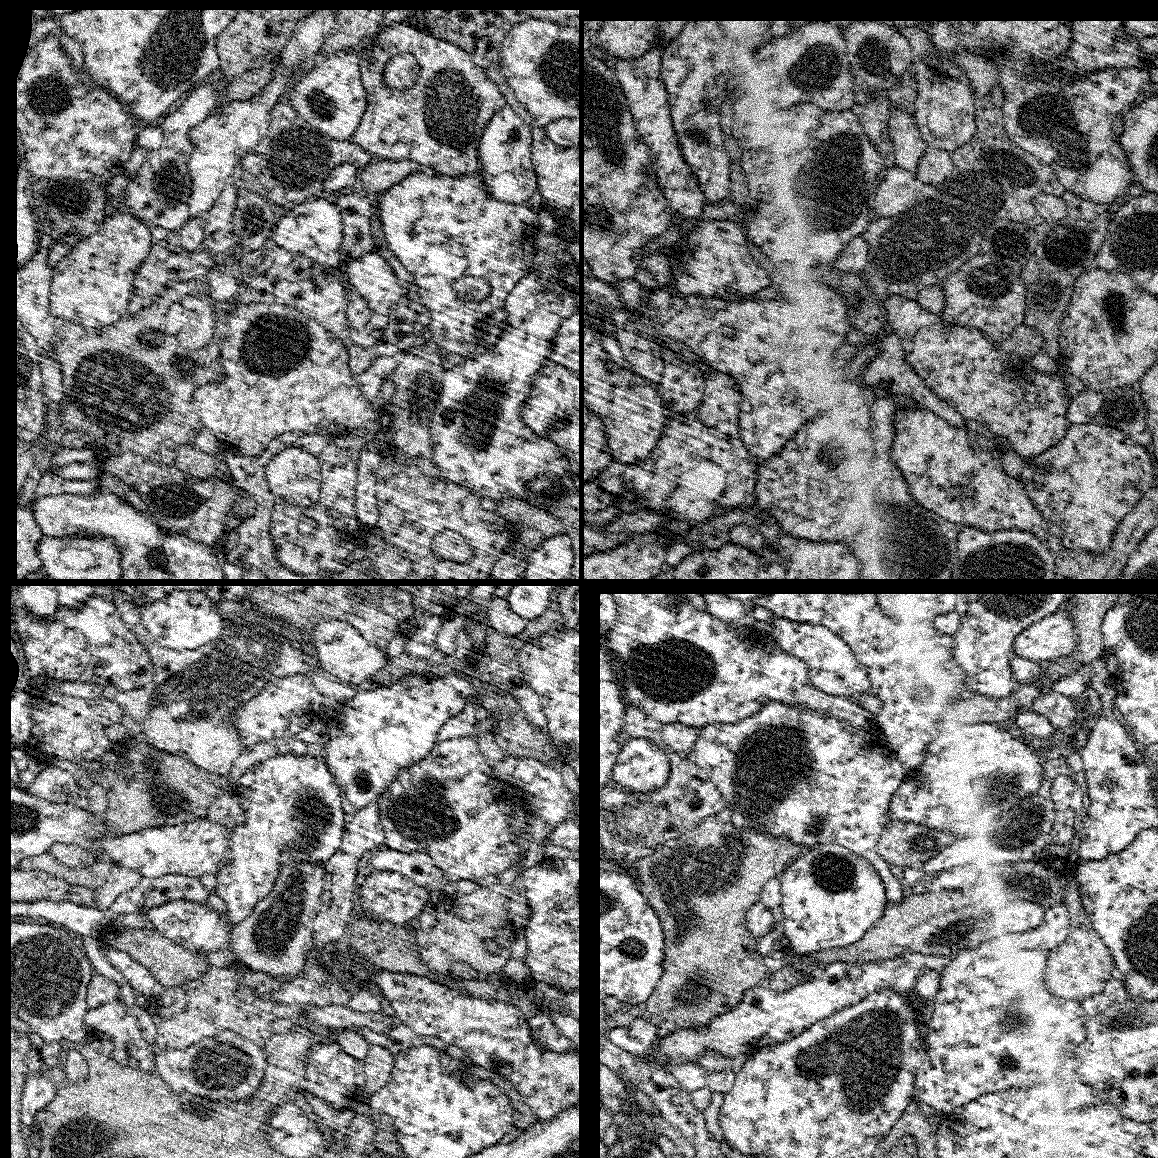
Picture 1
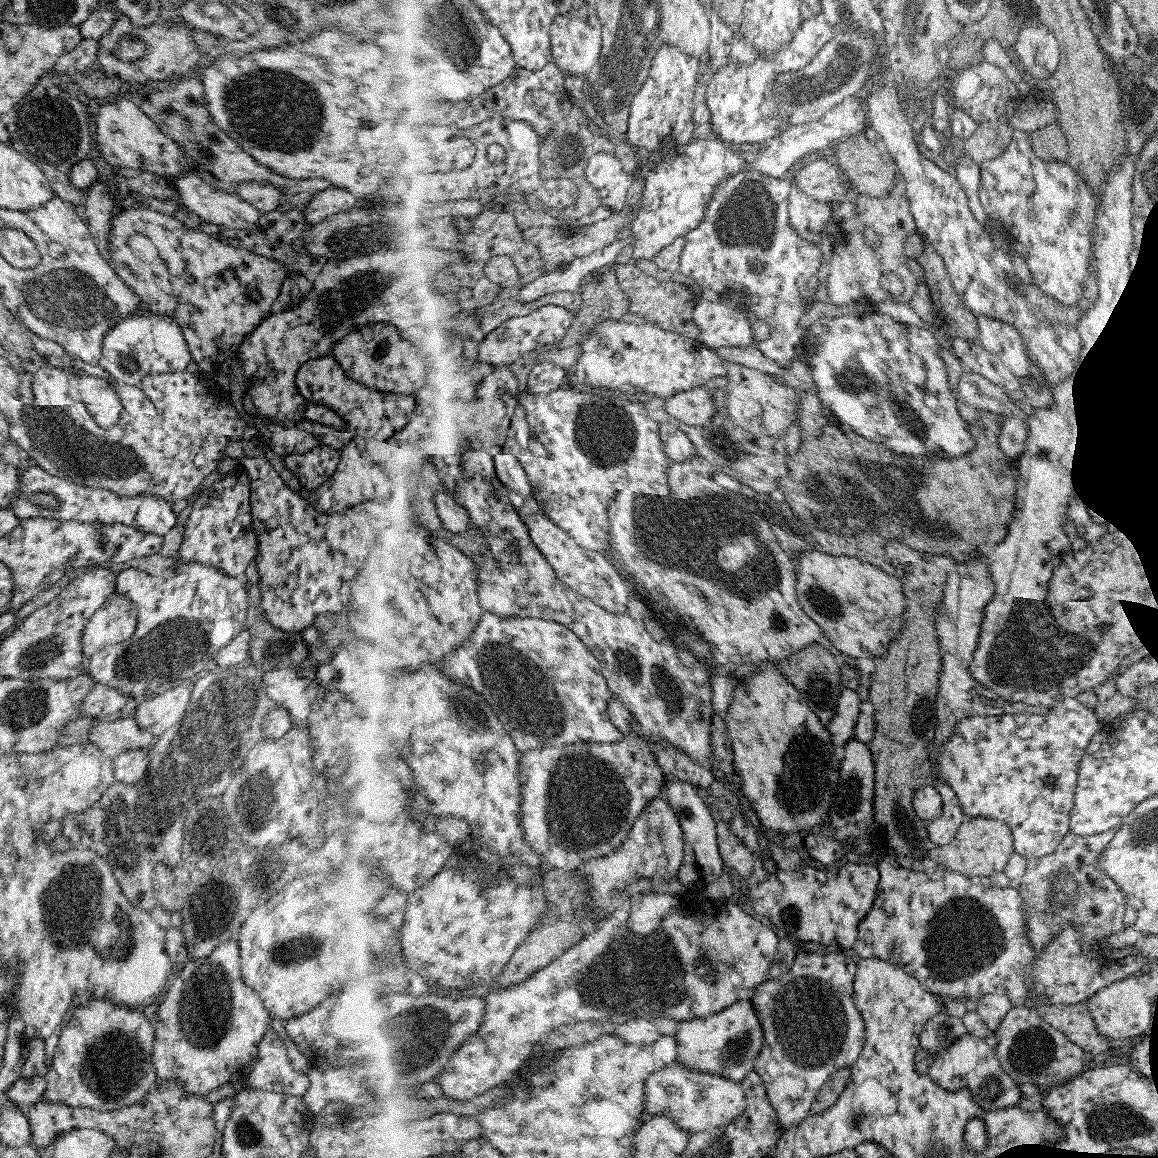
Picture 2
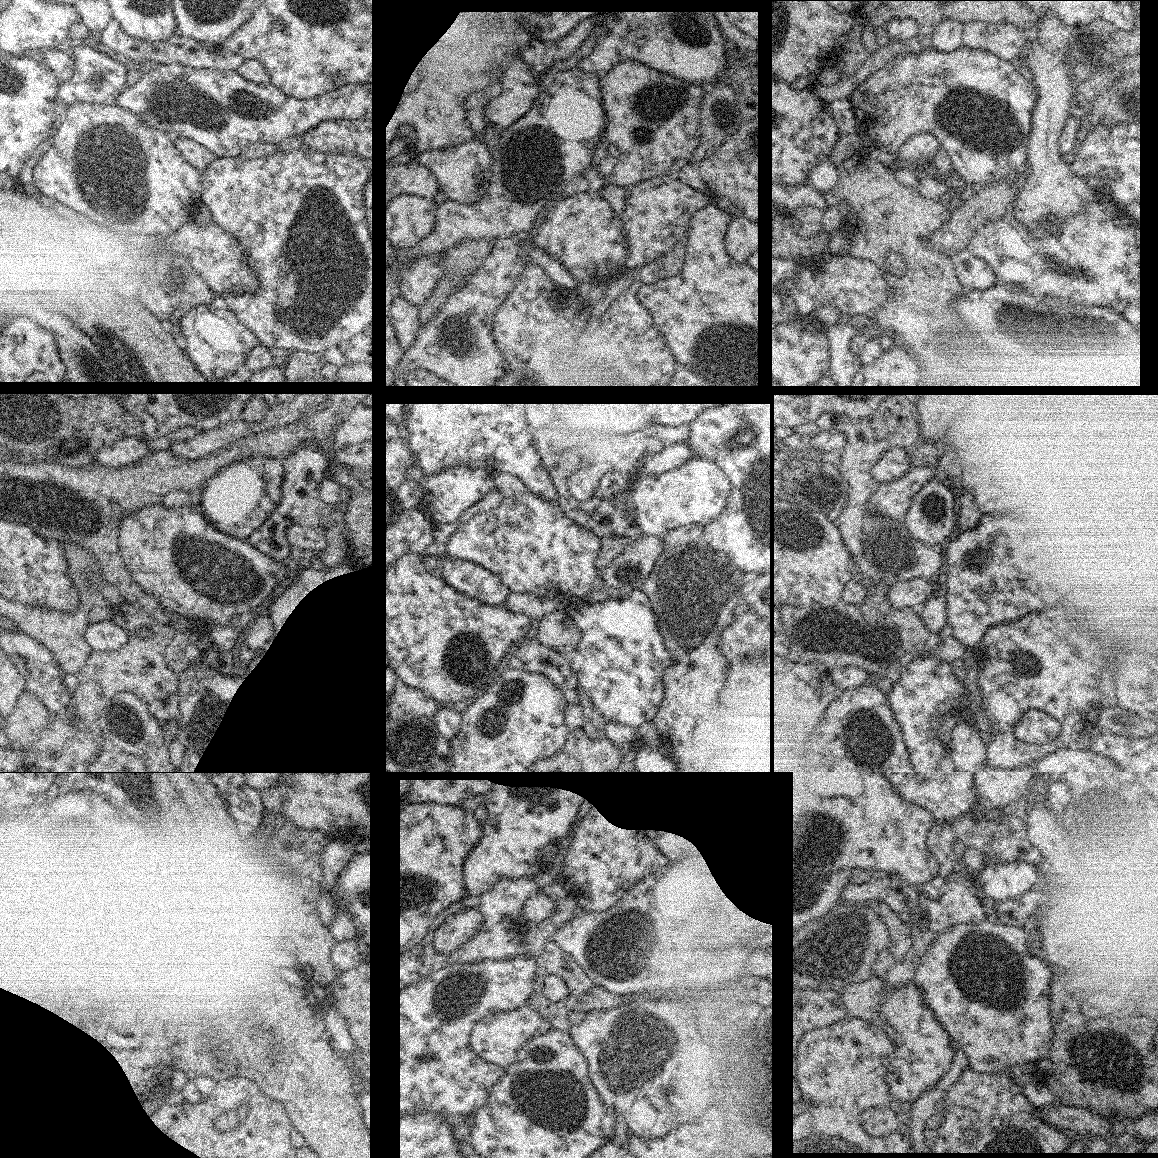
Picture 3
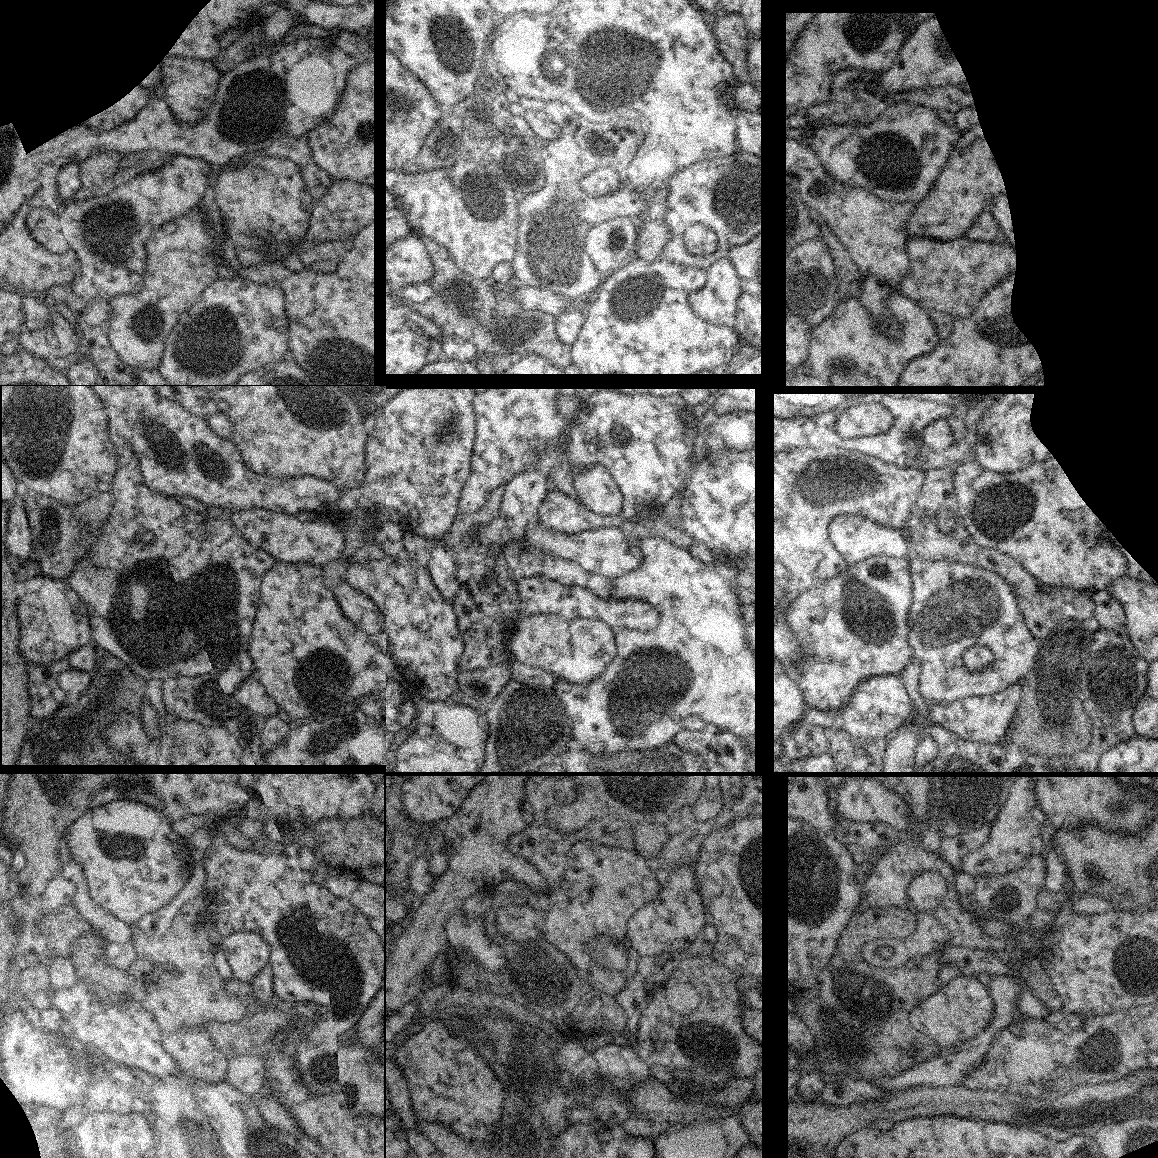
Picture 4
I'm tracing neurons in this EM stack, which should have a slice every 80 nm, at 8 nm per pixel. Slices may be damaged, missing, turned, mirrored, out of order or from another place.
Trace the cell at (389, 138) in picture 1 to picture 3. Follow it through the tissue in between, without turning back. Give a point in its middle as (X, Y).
(645, 1059)

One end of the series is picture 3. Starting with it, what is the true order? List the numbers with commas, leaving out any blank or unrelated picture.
3, 4, 2, 1

